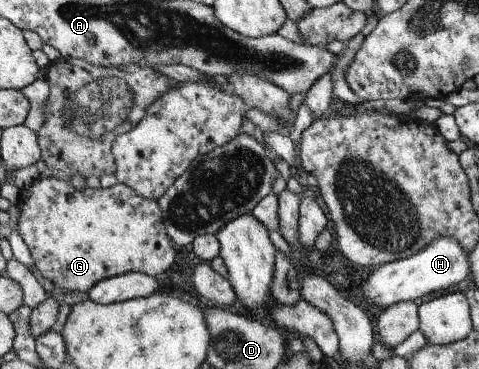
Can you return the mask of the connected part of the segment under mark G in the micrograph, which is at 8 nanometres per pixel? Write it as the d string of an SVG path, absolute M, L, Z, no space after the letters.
M59 175L37 177L28 188L18 192L16 205L20 211L18 232L35 268L42 277L64 290L87 292L100 280L130 272L155 277L170 270L173 264L175 253L166 235L157 202L137 196L124 184L94 189L84 186L76 190Z

